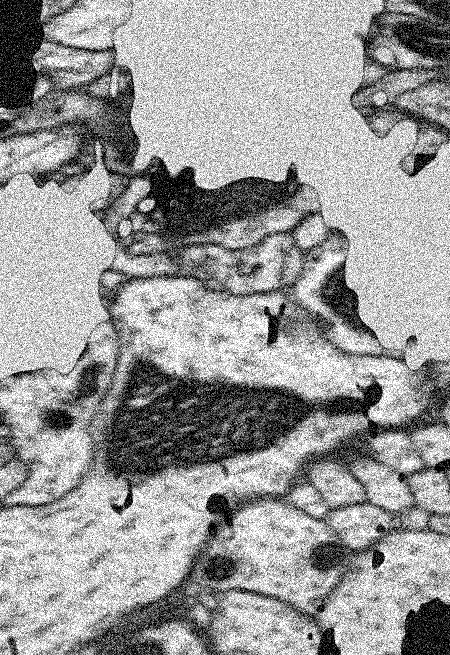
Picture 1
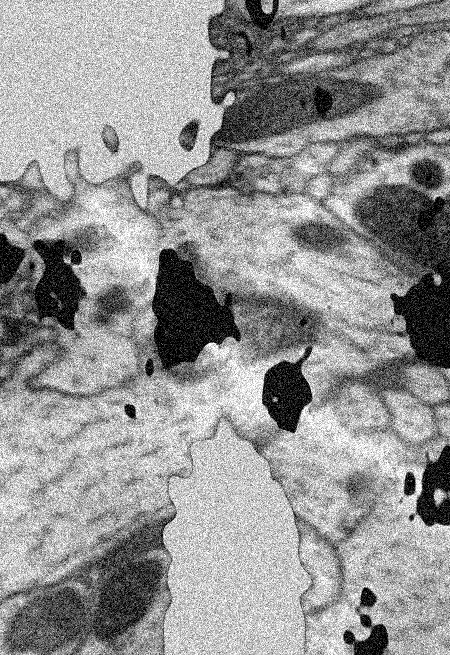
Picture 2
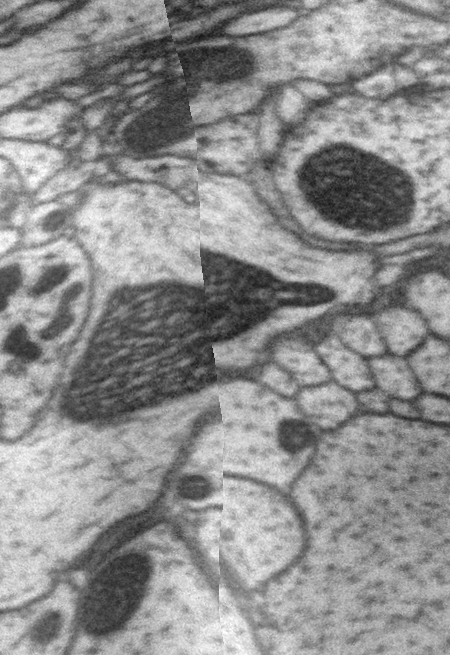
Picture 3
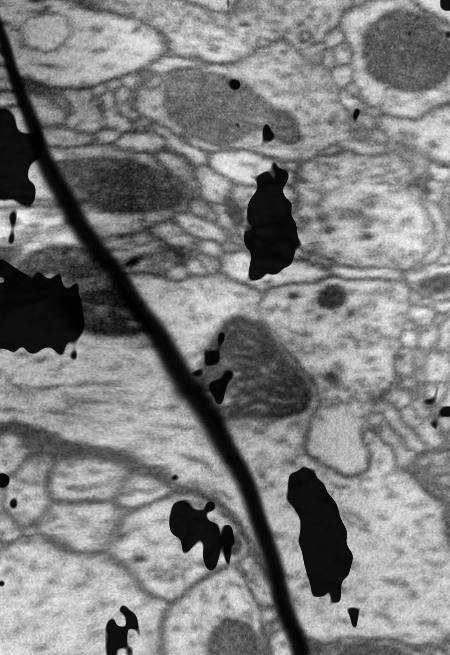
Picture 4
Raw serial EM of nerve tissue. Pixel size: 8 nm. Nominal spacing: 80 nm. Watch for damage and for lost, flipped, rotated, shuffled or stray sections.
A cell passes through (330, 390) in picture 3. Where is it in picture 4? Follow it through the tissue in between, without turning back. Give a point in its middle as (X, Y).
(79, 527)

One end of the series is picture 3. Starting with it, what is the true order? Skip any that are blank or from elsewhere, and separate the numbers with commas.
3, 1, 2, 4

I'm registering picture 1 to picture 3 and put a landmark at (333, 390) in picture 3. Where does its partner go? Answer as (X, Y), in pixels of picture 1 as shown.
(364, 504)

